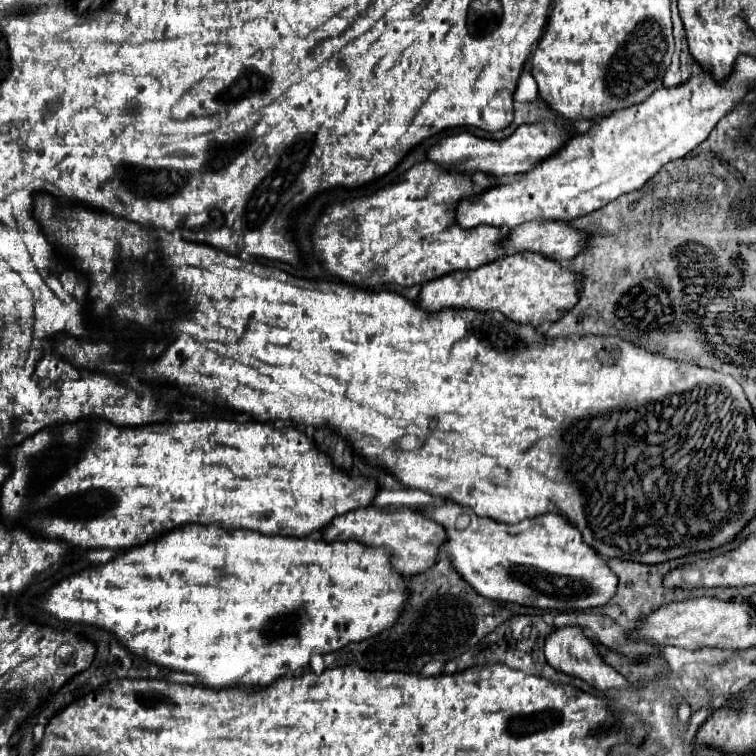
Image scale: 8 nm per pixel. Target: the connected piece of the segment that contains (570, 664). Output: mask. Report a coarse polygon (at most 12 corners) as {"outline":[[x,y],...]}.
{"outline":[[582,627],[546,635],[546,661],[600,691],[628,687]]}

